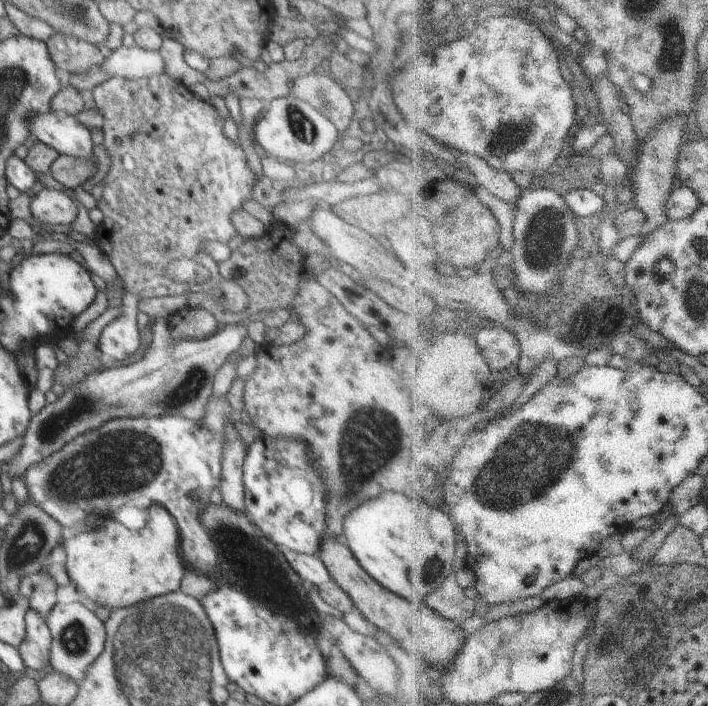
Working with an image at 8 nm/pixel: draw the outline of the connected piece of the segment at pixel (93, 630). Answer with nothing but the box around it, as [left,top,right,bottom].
[45,602,107,686]

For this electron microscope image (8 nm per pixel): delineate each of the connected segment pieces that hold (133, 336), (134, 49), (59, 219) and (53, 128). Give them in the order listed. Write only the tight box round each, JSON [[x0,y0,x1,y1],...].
[[97,293,142,362],[99,45,166,80],[30,189,78,224],[26,111,94,156]]

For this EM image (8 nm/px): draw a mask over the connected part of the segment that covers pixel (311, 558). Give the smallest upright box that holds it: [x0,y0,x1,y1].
[282,549,335,589]

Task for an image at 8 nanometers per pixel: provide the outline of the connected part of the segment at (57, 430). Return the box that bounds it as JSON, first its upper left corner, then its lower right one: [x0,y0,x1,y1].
[4,318,247,479]

